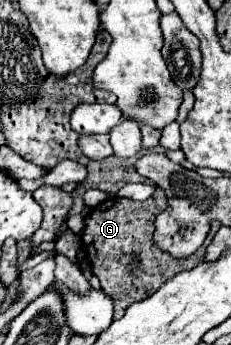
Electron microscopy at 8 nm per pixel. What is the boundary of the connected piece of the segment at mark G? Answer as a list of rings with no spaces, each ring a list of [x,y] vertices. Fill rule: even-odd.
[[[156,188],[152,198],[144,200],[144,202],[134,202],[134,200],[116,198],[116,196],[106,198],[102,204],[92,208],[92,212],[84,220],[86,230],[80,236],[82,250],[92,264],[92,272],[100,278],[102,290],[114,300],[114,318],[122,318],[122,314],[126,312],[126,308],[132,302],[140,302],[140,300],[148,298],[158,286],[162,286],[174,274],[200,264],[200,260],[206,252],[206,246],[200,246],[196,250],[196,254],[178,260],[178,258],[168,256],[164,250],[160,250],[154,244],[154,240],[152,240],[154,220],[164,208],[166,208],[166,194],[164,194],[164,190]],[[132,254],[138,254],[138,258],[140,258],[138,270],[128,270],[128,266],[134,258]]]

